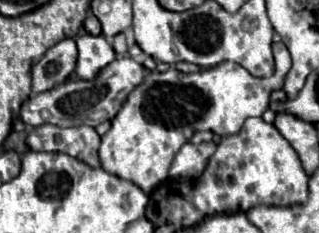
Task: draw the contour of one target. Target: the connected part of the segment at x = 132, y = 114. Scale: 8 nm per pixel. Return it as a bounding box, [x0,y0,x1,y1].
[98,42,290,193]

